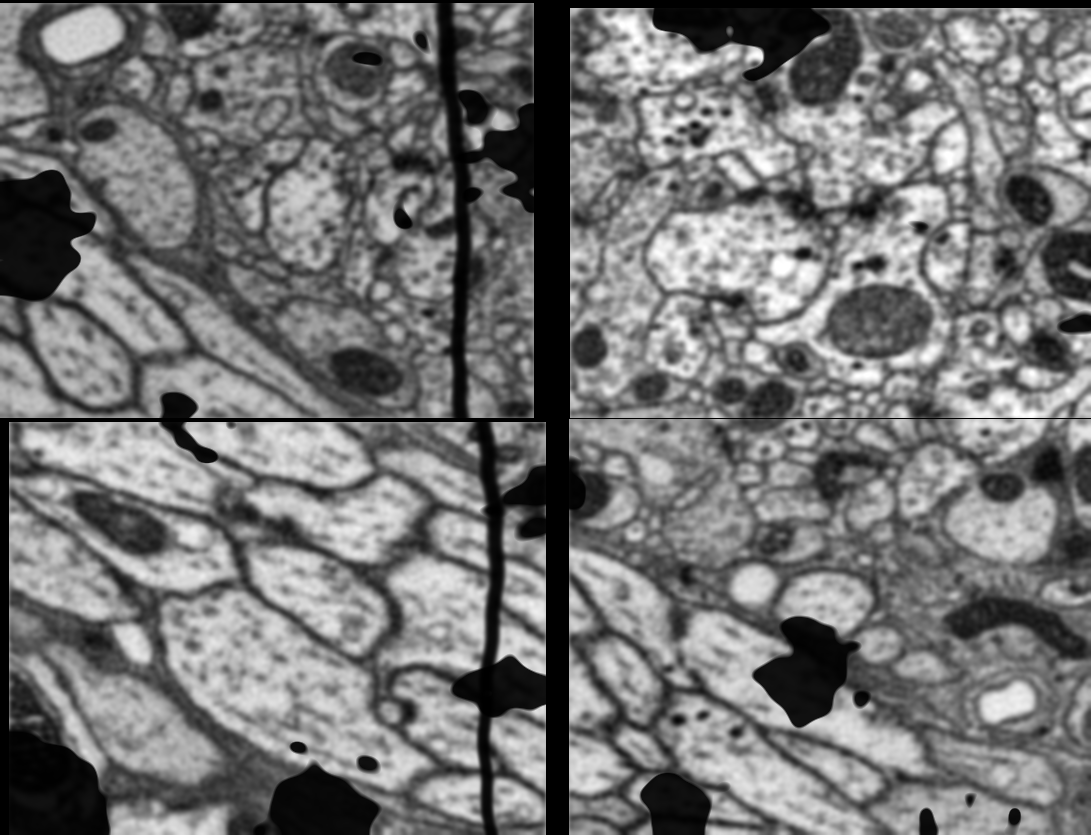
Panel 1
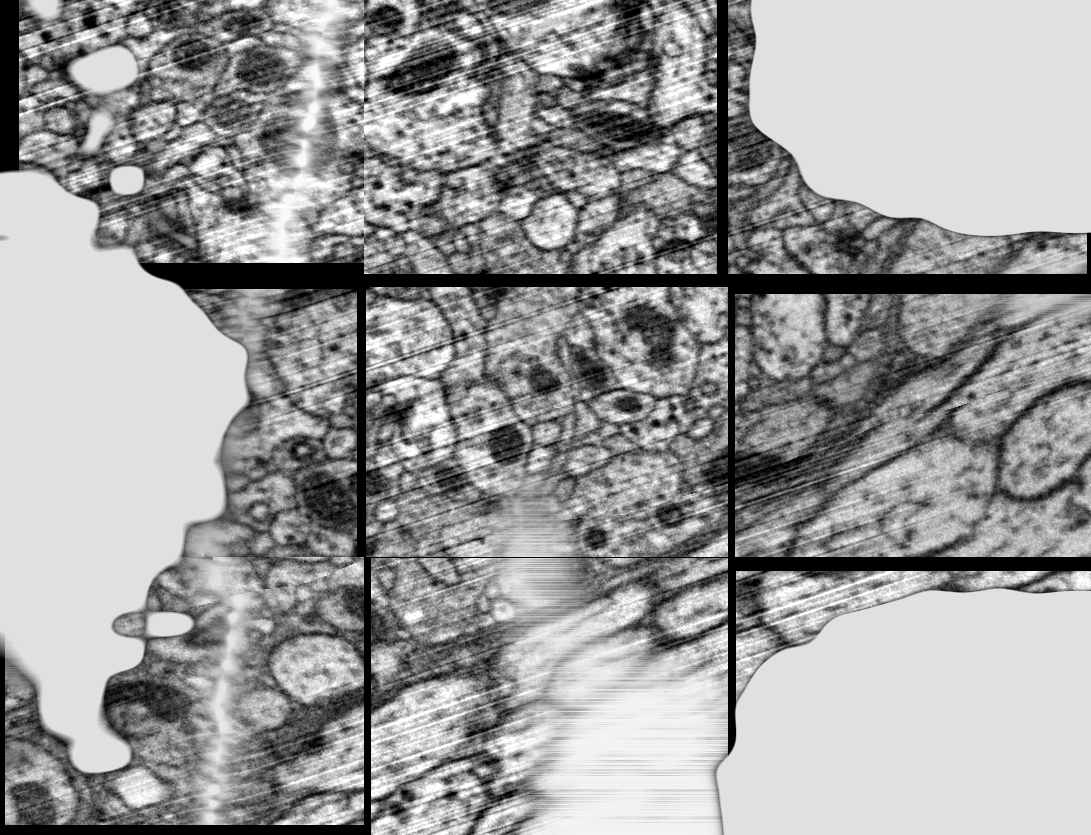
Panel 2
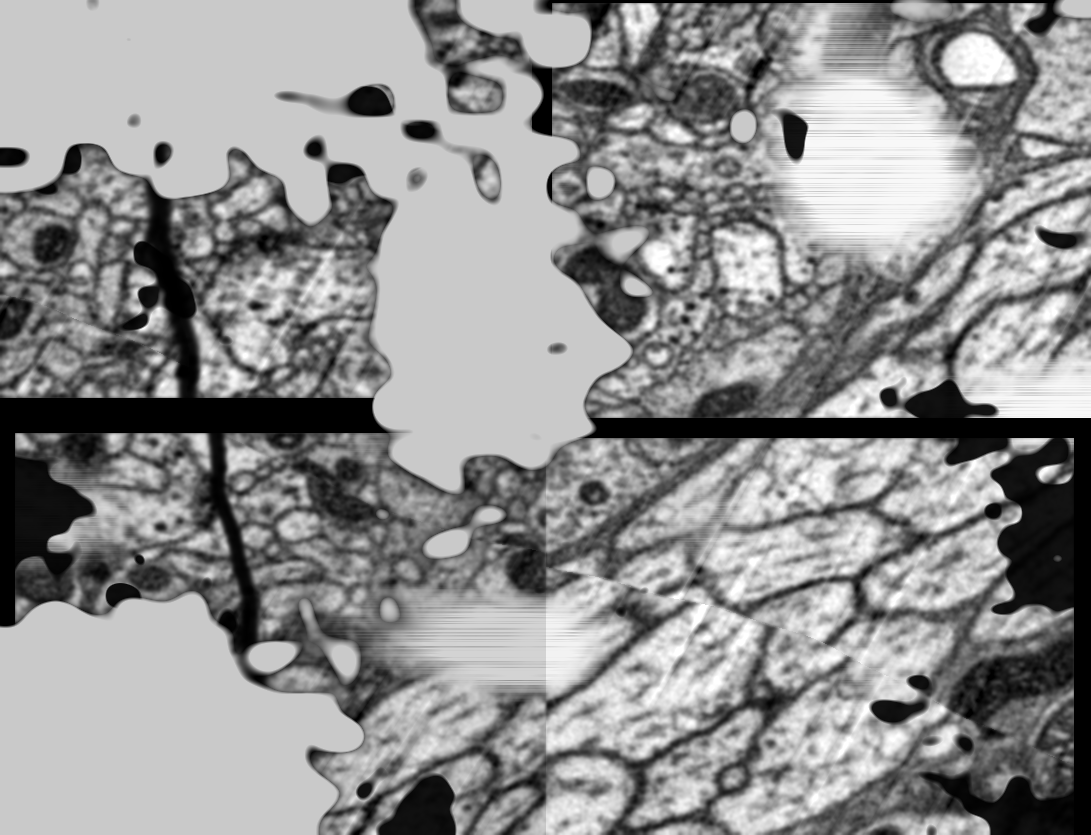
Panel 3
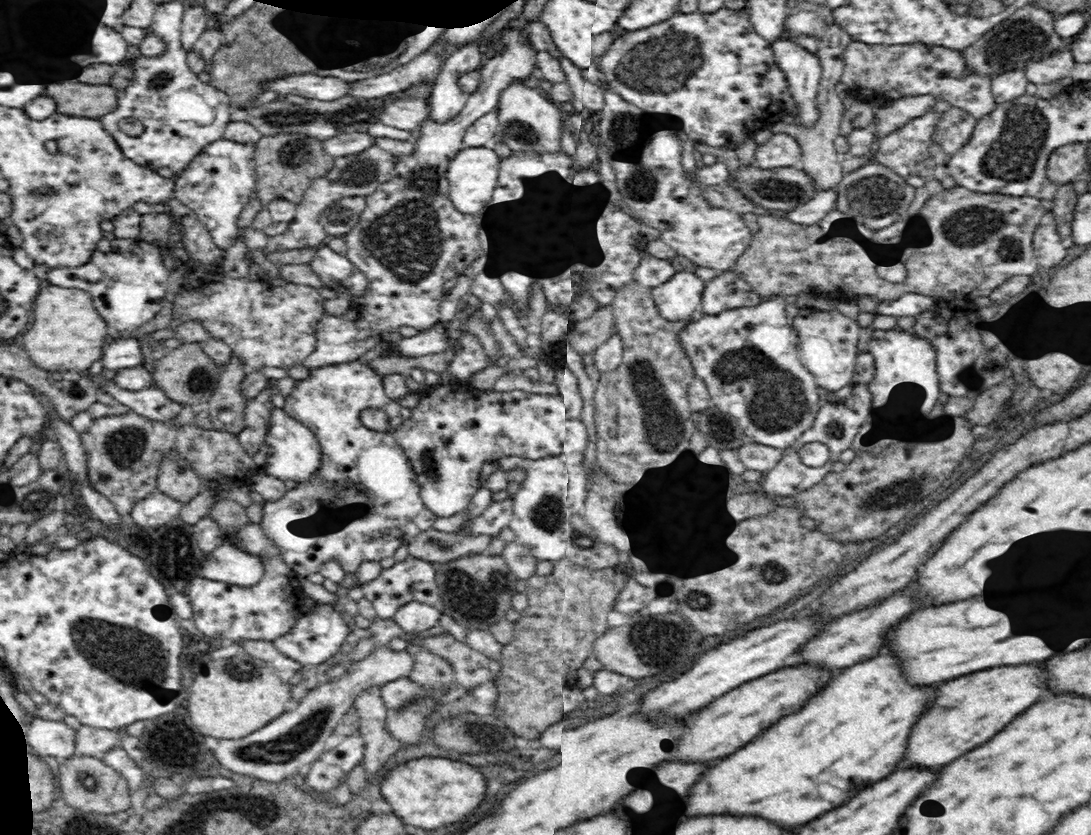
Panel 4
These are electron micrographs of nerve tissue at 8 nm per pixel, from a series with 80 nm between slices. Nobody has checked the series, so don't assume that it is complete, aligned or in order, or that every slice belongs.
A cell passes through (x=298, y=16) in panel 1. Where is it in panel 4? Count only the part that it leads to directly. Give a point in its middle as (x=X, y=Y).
(x=954, y=127)

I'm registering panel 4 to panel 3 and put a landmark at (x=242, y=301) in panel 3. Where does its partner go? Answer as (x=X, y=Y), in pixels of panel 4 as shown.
(x=432, y=437)

